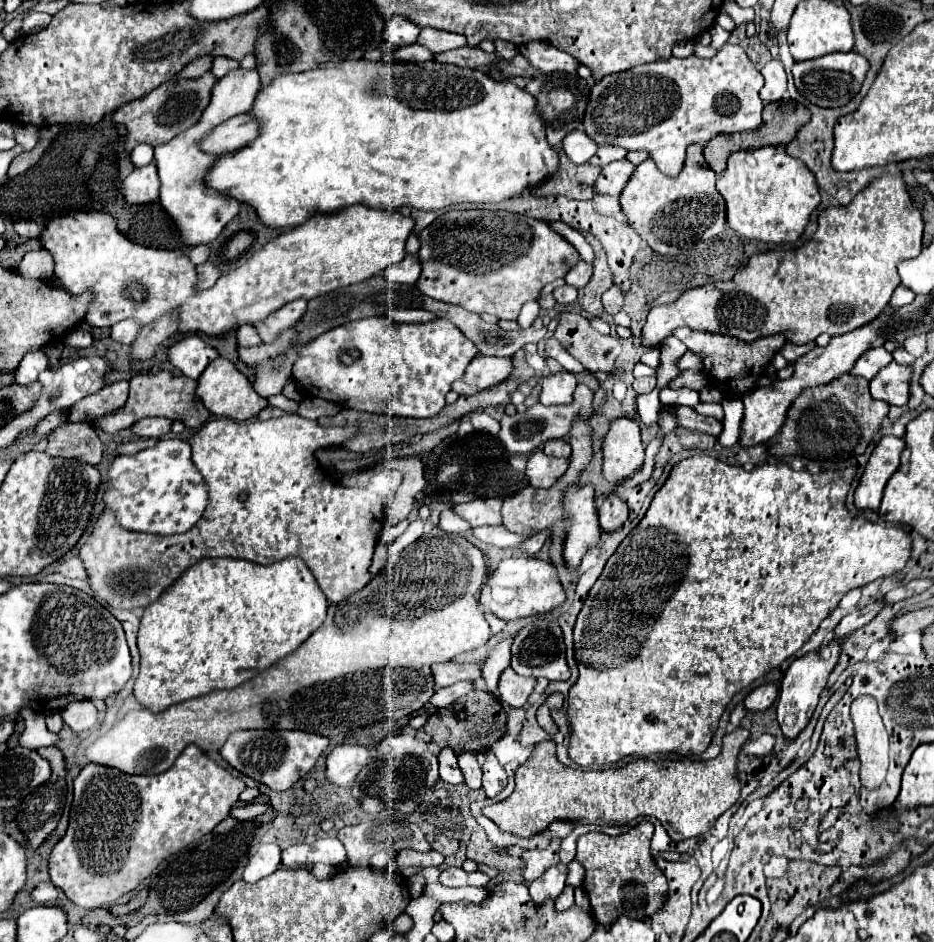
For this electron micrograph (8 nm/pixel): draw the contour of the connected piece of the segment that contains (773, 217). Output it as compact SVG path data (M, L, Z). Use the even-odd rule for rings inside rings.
M760 147L752 151L732 153L728 157L726 171L718 177L716 189L726 201L726 225L734 229L740 237L756 239L764 243L794 243L802 235L810 213L820 203L820 193L814 175L806 169L802 161L786 155L778 147Z

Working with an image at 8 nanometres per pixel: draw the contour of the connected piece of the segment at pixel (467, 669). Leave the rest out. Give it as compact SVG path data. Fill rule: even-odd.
M438 663L432 665L432 677L436 683L436 689L452 685L456 681L476 681L482 683L482 673L480 673L480 665L460 665L460 663Z

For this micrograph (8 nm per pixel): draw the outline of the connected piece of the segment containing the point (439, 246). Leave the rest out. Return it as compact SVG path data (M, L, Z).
M448 211L444 213L442 217L438 217L434 223L430 223L426 229L420 231L420 251L418 251L418 257L420 257L420 263L422 263L422 275L416 283L416 287L428 295L428 297L434 297L434 299L440 299L440 301L448 301L448 303L454 303L454 305L462 305L474 313L490 313L490 315L498 315L500 319L516 319L518 313L520 313L520 307L530 301L530 299L538 299L538 293L540 289L554 281L554 279L560 279L560 277L566 277L570 265L574 265L574 261L578 261L578 251L558 233L554 233L550 229L550 225L546 221L538 221L538 219L532 219L532 217L522 217L522 215L516 215L516 213L508 213L508 211Z

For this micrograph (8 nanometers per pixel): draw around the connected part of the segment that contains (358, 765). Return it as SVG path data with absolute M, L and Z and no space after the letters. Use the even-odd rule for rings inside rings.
M342 743L336 745L326 755L326 777L330 783L336 785L348 785L360 769L364 769L372 757L372 747L366 745L350 745Z

